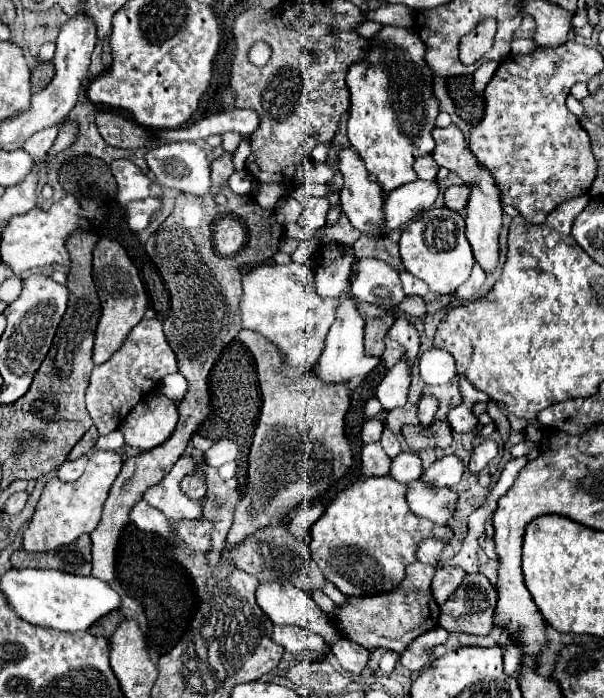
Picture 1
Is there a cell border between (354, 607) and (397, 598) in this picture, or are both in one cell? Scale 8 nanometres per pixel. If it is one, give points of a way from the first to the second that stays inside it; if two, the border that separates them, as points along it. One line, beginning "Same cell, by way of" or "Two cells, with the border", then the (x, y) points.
Same cell, by way of (375, 604)

